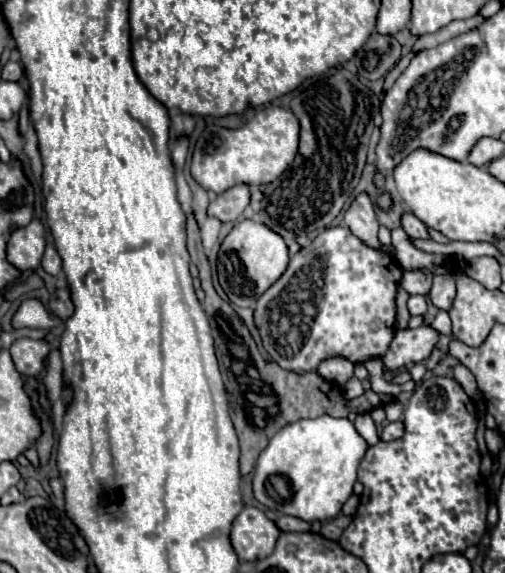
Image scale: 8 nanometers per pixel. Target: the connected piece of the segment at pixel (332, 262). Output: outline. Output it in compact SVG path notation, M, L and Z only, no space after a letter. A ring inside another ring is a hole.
M346 226L328 228L318 234L308 248L294 254L286 272L258 298L254 320L258 324L264 348L274 362L296 374L316 370L324 358L334 354L342 354L358 364L372 356L382 356L394 336L396 288L400 280L402 268L396 258L368 248ZM310 306L318 310L314 318L310 318Z

